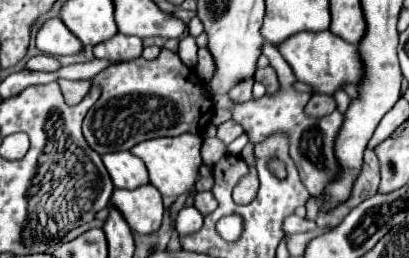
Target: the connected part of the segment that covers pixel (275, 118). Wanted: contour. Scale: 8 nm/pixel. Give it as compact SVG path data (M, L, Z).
M265 43L262 47L262 54L269 58L270 65L276 70L277 77L282 83L282 91L278 91L278 95L274 95L274 97L262 97L258 101L248 101L248 103L236 103L228 97L228 94L214 96L214 108L232 111L232 119L240 121L240 125L244 127L244 133L248 135L252 145L264 143L266 137L270 137L276 131L284 131L290 141L290 157L300 173L304 187L308 189L308 193L312 197L320 197L324 193L324 189L332 181L336 181L340 175L340 163L334 153L334 143L336 143L338 131L342 127L342 115L336 111L330 117L322 117L322 119L306 117L302 109L311 98L311 94L292 89L292 83L296 81L294 73L290 71L289 64L280 55L275 45Z

